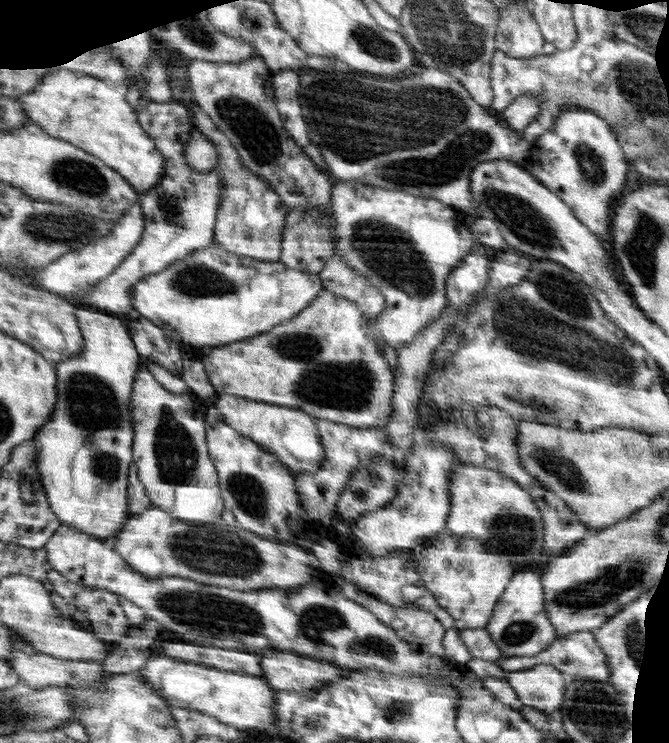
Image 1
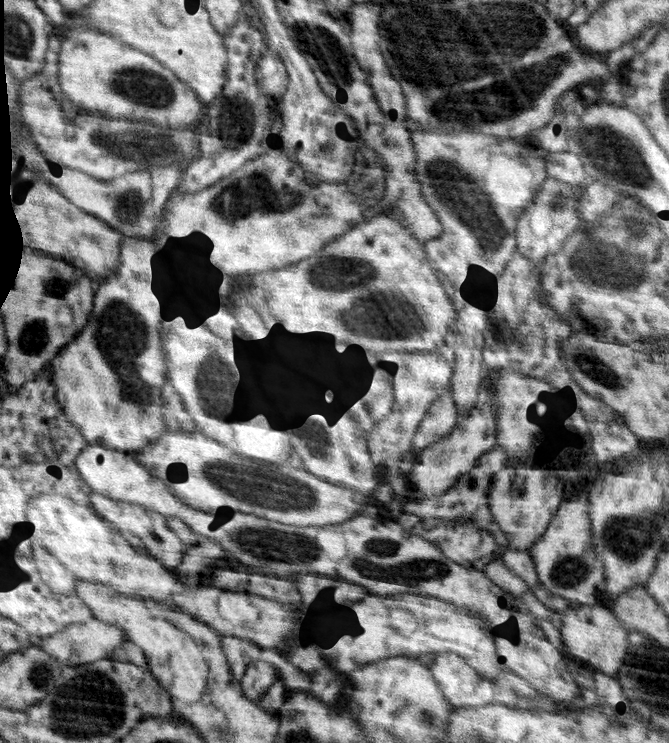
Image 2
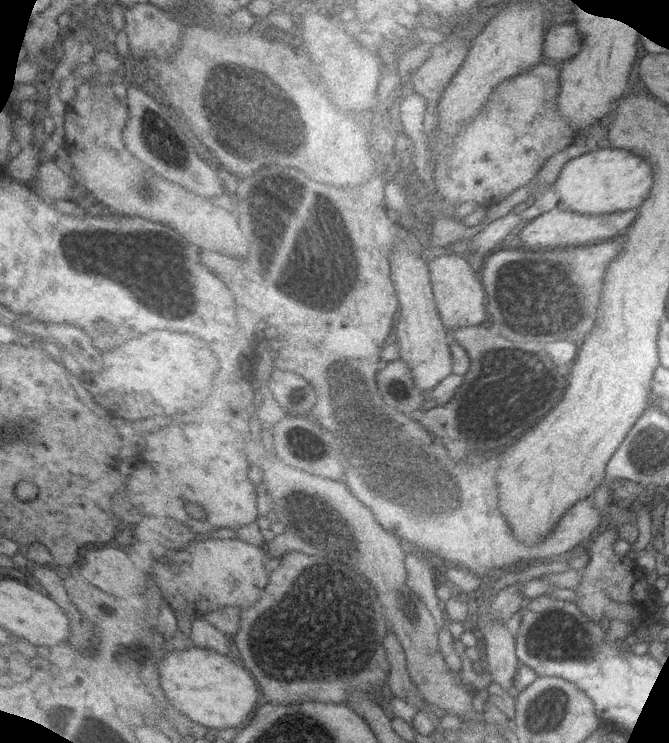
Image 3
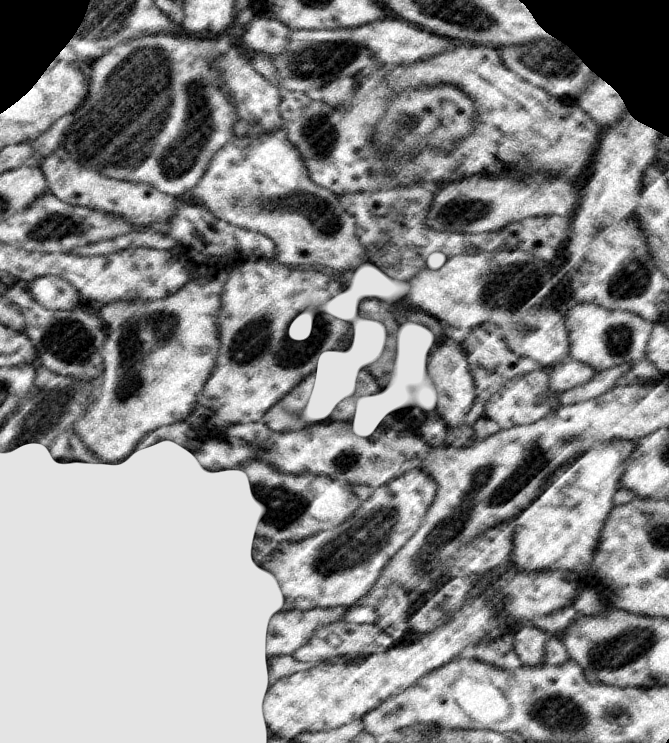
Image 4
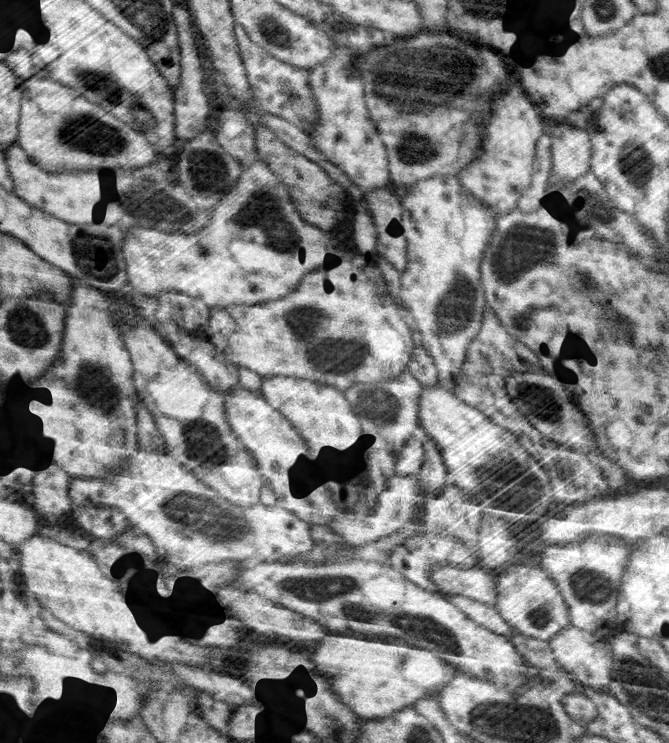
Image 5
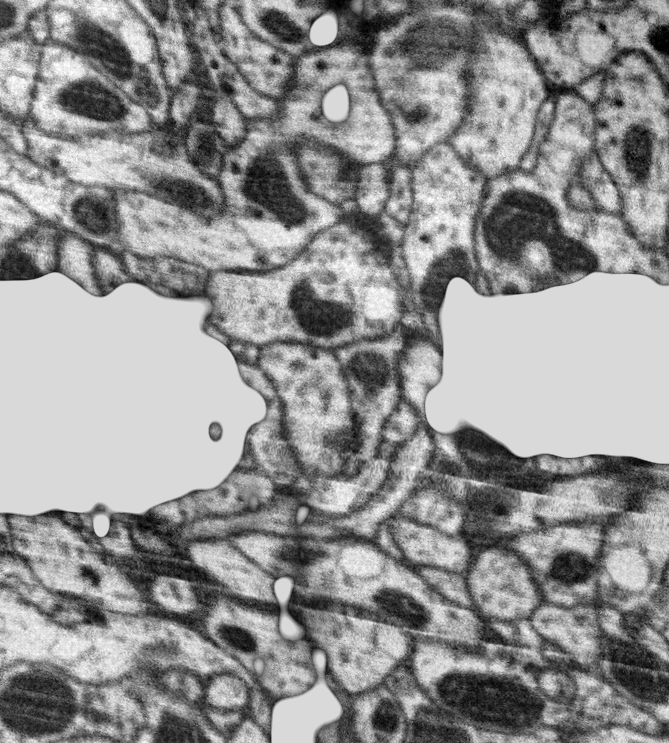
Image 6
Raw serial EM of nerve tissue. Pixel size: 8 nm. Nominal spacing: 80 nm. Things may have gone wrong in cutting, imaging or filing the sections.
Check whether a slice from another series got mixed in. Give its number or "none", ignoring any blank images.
3

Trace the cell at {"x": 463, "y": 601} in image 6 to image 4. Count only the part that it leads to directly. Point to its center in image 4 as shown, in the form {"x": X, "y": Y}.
{"x": 600, "y": 383}

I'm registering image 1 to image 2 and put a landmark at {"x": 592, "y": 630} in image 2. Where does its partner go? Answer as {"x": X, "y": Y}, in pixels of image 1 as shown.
{"x": 538, "y": 678}

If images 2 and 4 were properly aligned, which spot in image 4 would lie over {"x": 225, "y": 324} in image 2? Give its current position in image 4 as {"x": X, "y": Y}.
{"x": 224, "y": 450}

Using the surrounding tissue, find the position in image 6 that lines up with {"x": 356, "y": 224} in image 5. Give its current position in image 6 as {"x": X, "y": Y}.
{"x": 360, "y": 190}

